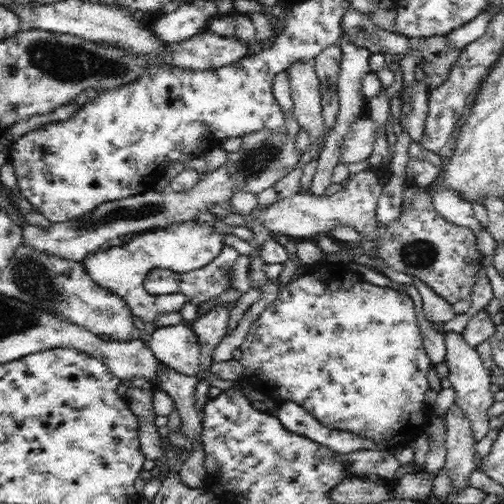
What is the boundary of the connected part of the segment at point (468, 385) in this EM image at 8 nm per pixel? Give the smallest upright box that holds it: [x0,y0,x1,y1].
[445,332,494,442]

